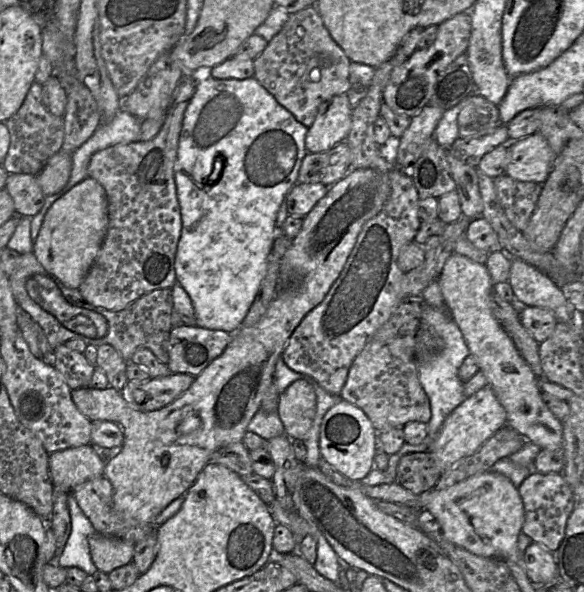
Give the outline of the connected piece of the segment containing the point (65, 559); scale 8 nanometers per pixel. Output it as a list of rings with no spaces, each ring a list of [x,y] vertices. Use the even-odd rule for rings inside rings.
[[[68,493],[67,504],[71,519],[71,532],[59,556],[59,566],[78,567],[92,576],[97,571],[97,567],[91,559],[89,539],[96,531],[72,493]]]

